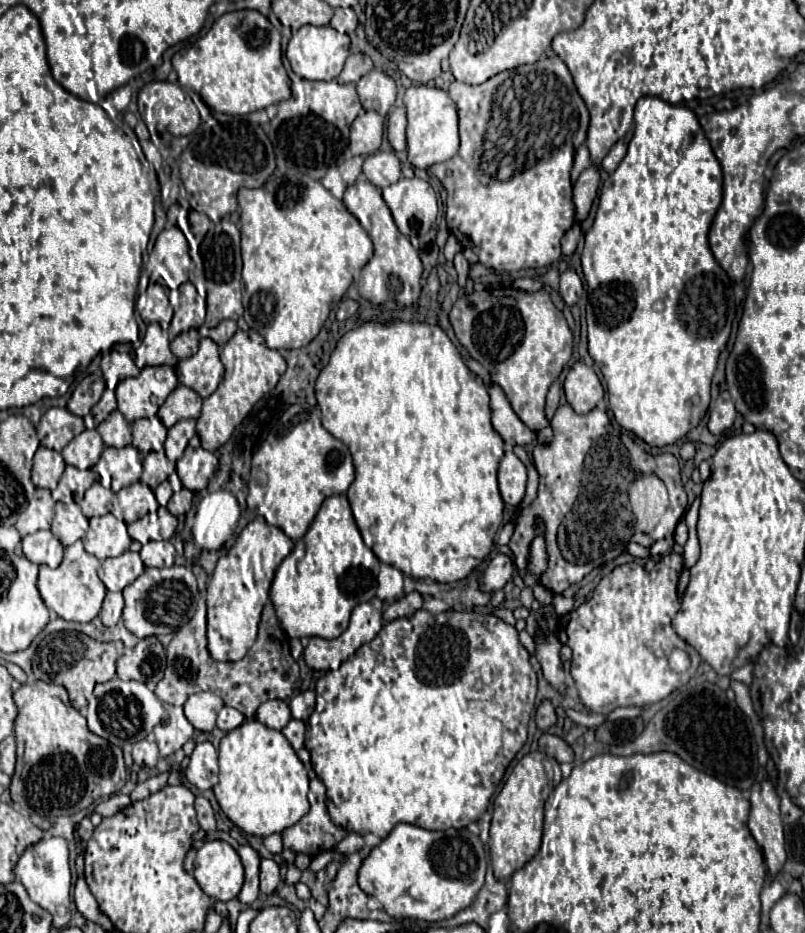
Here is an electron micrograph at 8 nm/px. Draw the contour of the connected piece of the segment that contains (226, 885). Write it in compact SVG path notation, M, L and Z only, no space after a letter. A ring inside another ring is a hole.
M205 842L197 850L193 876L207 896L227 902L241 892L243 864L239 854L227 842Z

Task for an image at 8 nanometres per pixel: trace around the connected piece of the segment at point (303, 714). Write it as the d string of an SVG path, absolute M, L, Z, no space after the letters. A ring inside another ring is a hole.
M311 690L301 692L301 694L297 694L297 696L291 698L289 706L291 706L291 714L293 714L295 720L307 722L309 716L311 716L311 712L315 710L315 694Z

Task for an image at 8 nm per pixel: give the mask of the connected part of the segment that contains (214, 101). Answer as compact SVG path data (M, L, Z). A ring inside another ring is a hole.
M237 10L221 16L203 37L173 56L173 68L179 74L179 86L205 100L219 124L218 112L249 114L291 96L282 62L281 34L257 10Z

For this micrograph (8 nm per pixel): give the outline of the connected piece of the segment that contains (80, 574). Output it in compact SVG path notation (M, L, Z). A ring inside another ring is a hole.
M77 540L75 544L65 548L65 558L61 562L59 568L49 568L49 566L41 566L39 568L39 592L41 598L45 602L45 606L49 610L55 610L57 616L61 616L63 620L73 620L73 622L91 622L103 604L105 598L105 584L99 580L97 572L89 568L87 564L87 552L83 548L83 542Z

